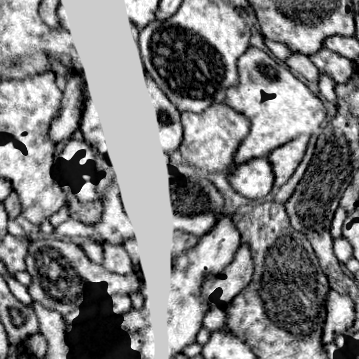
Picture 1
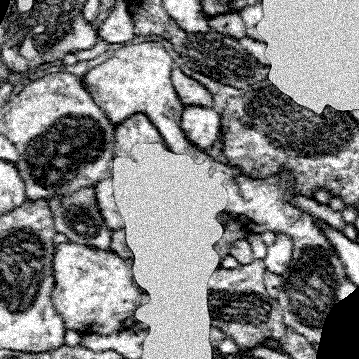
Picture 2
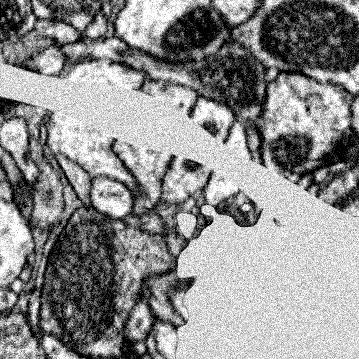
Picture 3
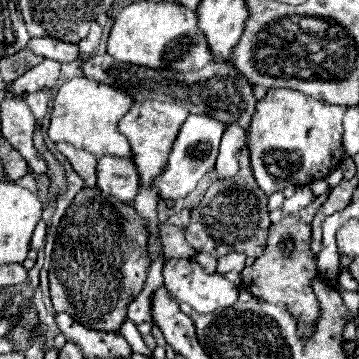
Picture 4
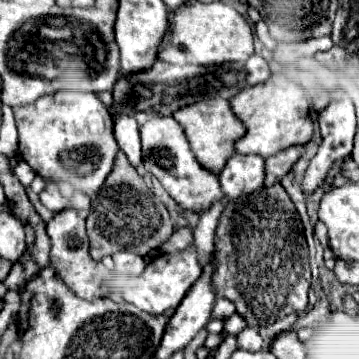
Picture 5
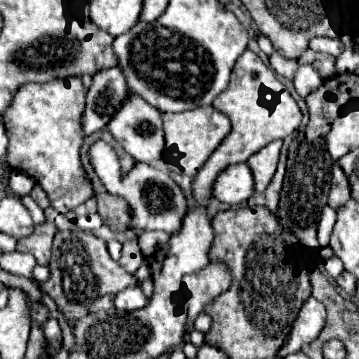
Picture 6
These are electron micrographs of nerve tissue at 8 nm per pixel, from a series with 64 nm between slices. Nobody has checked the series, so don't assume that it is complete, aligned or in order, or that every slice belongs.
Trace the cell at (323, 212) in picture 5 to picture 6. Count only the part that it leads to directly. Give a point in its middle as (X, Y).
(352, 241)

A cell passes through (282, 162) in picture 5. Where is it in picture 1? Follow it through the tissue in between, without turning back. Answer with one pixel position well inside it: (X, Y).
(285, 160)

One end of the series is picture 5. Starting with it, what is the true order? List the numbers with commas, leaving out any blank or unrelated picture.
5, 4, 3, 2, 6, 1

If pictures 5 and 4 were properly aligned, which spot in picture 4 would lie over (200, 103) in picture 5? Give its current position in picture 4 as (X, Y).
(158, 103)

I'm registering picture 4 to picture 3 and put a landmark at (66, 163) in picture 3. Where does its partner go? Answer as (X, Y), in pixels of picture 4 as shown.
(72, 148)

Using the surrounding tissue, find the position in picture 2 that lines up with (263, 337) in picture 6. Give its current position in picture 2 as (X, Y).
(355, 146)

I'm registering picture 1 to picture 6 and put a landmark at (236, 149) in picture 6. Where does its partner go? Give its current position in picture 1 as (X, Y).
(261, 144)

